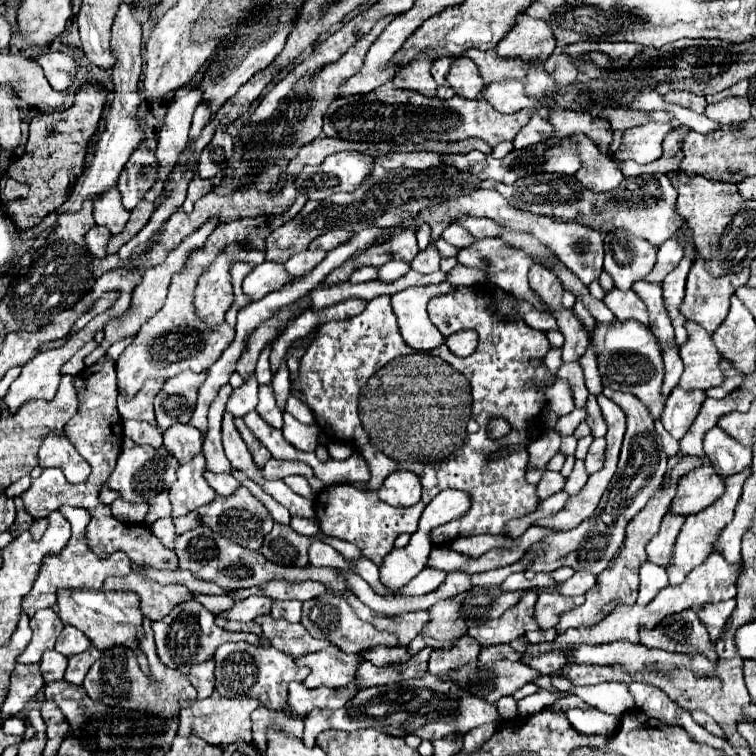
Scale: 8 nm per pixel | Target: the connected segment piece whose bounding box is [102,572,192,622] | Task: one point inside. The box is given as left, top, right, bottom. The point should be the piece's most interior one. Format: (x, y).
(156, 601)

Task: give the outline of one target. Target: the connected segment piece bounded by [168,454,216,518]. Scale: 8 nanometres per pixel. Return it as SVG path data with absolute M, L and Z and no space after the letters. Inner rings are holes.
M202 454L194 456L190 462L178 468L178 480L168 490L172 502L172 518L186 516L194 508L208 504L216 496L214 490L210 490L210 486L206 486L206 480L202 478L204 468L206 462Z

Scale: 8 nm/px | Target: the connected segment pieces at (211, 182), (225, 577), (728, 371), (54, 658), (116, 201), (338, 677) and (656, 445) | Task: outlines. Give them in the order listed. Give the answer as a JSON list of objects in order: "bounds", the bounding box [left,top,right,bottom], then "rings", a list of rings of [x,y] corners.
[{"bounds":[182,176,220,214],"rings":[[[196,176],[196,178],[190,182],[190,186],[188,186],[188,194],[186,194],[186,200],[184,200],[184,204],[182,204],[182,210],[184,210],[186,214],[190,214],[194,202],[196,202],[198,198],[206,196],[206,194],[208,194],[214,186],[218,186],[218,184],[220,184],[220,176],[208,178],[208,180]]]},{"bounds":[176,526,348,590],"rings":[[[198,526],[186,534],[180,534],[176,538],[176,554],[180,560],[180,568],[192,570],[196,578],[200,580],[208,580],[214,582],[218,586],[226,586],[232,590],[240,590],[240,588],[252,588],[252,586],[260,586],[268,580],[316,580],[322,582],[330,588],[342,590],[348,588],[346,580],[334,570],[334,568],[314,568],[314,566],[306,566],[302,570],[286,570],[286,566],[278,566],[274,562],[268,562],[260,552],[254,552],[250,548],[238,546],[234,544],[230,538],[222,538],[218,532],[210,530],[208,526]]]},{"bounds":[706,362,744,398],"rings":[[[730,362],[722,364],[722,370],[724,370],[724,374],[726,374],[722,386],[706,390],[706,394],[712,396],[712,398],[724,398],[724,396],[728,396],[734,388],[738,388],[738,386],[744,382],[744,372],[742,372],[742,370],[736,370],[736,366],[730,366]]]},{"bounds":[40,652,68,682],"rings":[[[44,652],[42,660],[40,660],[40,672],[46,682],[60,680],[66,672],[66,666],[68,666],[68,658],[58,652]]]},{"bounds":[94,188,130,234],"rings":[[[116,188],[106,190],[94,200],[94,220],[100,226],[106,226],[112,234],[122,232],[124,224],[128,222],[130,212],[122,206],[120,194]]]},{"bounds":[298,646,360,688],"rings":[[[328,646],[320,652],[300,656],[298,664],[306,664],[312,672],[304,680],[306,688],[344,688],[354,680],[354,674],[360,666],[358,654],[346,654],[336,646]]]},{"bounds":[530,388,668,574],"rings":[[[604,388],[602,394],[624,410],[626,422],[628,422],[618,470],[614,478],[610,480],[610,486],[606,494],[602,496],[602,502],[594,518],[582,522],[582,526],[576,526],[564,532],[554,532],[544,538],[544,544],[548,544],[548,548],[538,552],[534,564],[530,566],[530,570],[534,572],[544,572],[544,570],[550,572],[562,566],[570,566],[574,570],[586,570],[592,574],[600,574],[610,564],[614,554],[620,550],[624,542],[624,534],[626,534],[626,524],[630,522],[630,518],[634,518],[648,504],[648,500],[656,494],[658,486],[662,486],[668,456],[662,448],[662,440],[658,438],[650,412],[634,394],[616,392],[610,388]]]}]

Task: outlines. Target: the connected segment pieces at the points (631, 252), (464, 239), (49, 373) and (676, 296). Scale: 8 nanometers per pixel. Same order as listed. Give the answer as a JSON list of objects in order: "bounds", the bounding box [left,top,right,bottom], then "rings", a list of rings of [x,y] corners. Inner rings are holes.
[{"bounds":[604,238,656,290],"rings":[[[630,238],[626,242],[606,242],[604,270],[612,276],[618,290],[630,290],[638,278],[644,278],[654,262],[656,250],[642,238]]]},{"bounds":[442,224,474,248],"rings":[[[450,224],[450,226],[442,232],[442,238],[444,238],[448,244],[456,246],[456,248],[466,248],[466,246],[470,246],[472,240],[474,240],[470,232],[466,232],[466,230],[462,230],[462,226],[454,226],[454,224]]]},{"bounds":[6,294,132,410],"rings":[[[120,294],[120,298],[102,314],[94,316],[82,330],[74,332],[60,348],[52,348],[52,350],[46,350],[46,352],[40,352],[38,356],[34,356],[26,366],[22,366],[22,372],[20,376],[12,382],[8,394],[6,394],[6,404],[10,410],[18,410],[18,406],[22,406],[22,402],[28,402],[28,400],[34,400],[34,398],[44,398],[44,400],[52,400],[56,396],[56,390],[58,390],[58,384],[60,384],[60,368],[64,366],[64,362],[68,362],[86,342],[94,340],[96,332],[102,330],[106,326],[106,322],[110,322],[112,318],[118,318],[122,316],[128,308],[130,308],[130,300],[132,300],[132,294]]]},{"bounds":[662,256,692,346],"rings":[[[684,256],[680,260],[680,264],[662,282],[662,288],[664,288],[664,304],[666,304],[666,310],[670,314],[672,326],[676,330],[676,344],[678,346],[682,346],[688,340],[688,332],[684,328],[686,318],[680,314],[680,304],[684,300],[684,284],[686,284],[686,276],[688,276],[690,266],[692,266],[692,260]]]}]

